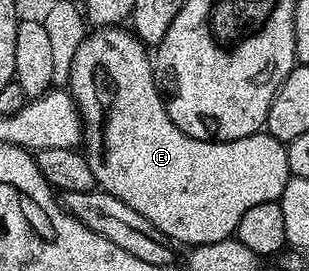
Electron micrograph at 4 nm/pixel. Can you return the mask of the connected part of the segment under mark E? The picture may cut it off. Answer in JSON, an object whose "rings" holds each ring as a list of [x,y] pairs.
{"rings":[[[117,25],[91,29],[80,48],[76,48],[70,69],[68,89],[82,117],[84,153],[97,189],[124,200],[132,212],[140,212],[144,220],[156,224],[171,243],[183,242],[183,247],[189,248],[231,237],[248,208],[281,199],[292,176],[285,145],[265,132],[231,142],[205,142],[180,132],[168,116],[164,94],[162,98],[158,91],[146,43],[129,29],[122,29],[126,28]]]}

